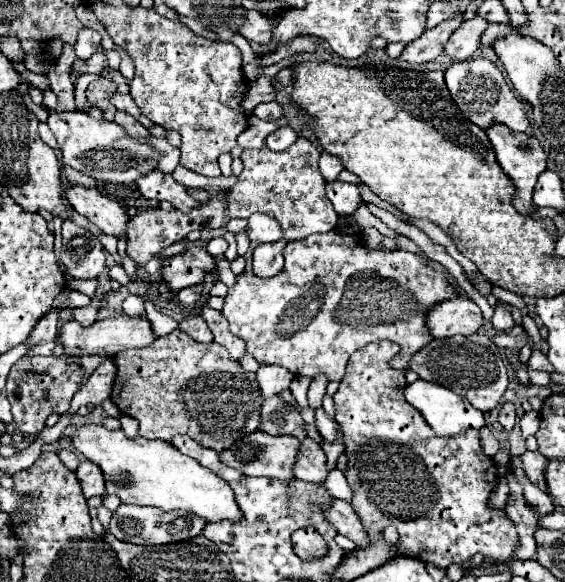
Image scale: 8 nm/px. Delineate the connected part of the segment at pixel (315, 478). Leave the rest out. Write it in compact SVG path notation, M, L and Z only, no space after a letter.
M305 438L295 464L295 478L309 484L323 484L327 474L327 456L323 448L315 440Z

